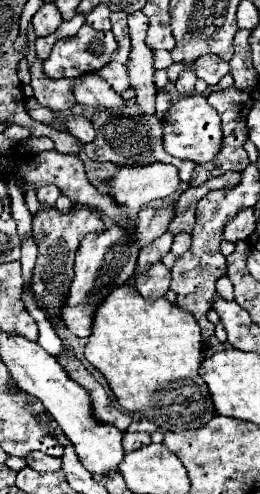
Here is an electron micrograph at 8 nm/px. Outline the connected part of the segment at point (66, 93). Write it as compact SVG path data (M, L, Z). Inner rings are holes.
M38 56L30 66L30 74L32 74L30 86L34 88L34 98L38 100L38 104L50 108L52 112L70 110L70 108L76 106L76 98L74 98L74 92L72 92L76 78L52 80L50 76L44 74L42 60Z

